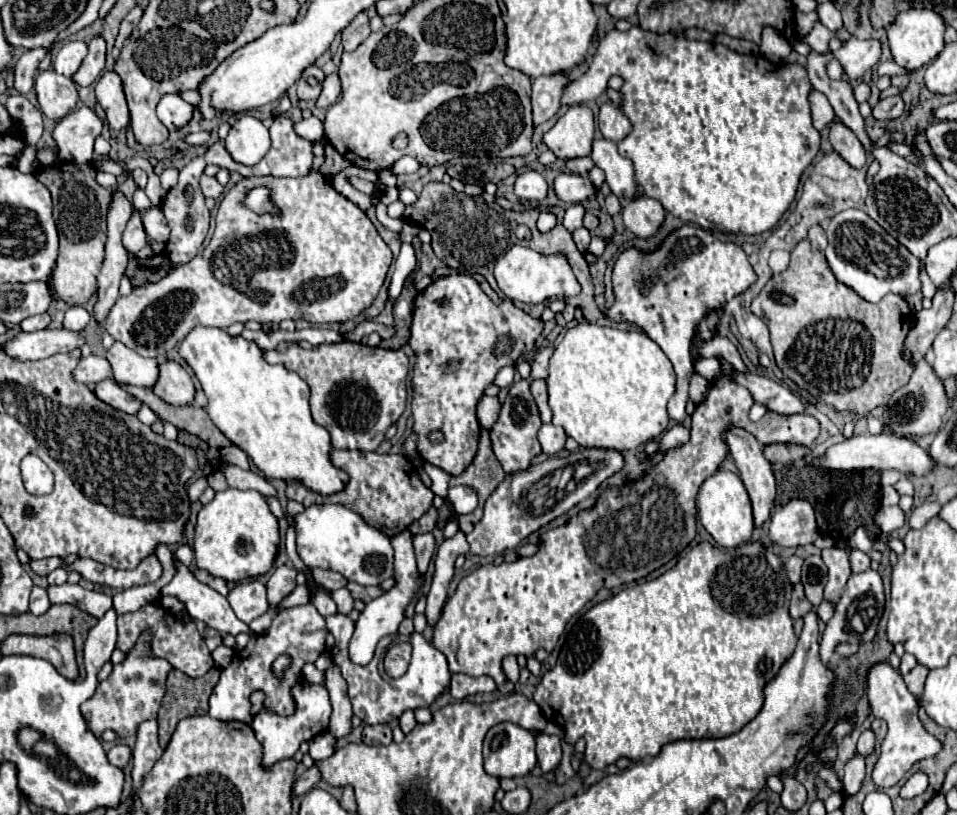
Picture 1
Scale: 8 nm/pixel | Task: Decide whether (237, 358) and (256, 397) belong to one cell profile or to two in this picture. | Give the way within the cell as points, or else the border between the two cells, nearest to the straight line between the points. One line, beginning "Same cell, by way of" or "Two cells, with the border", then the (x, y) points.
Same cell, by way of (247, 384)

